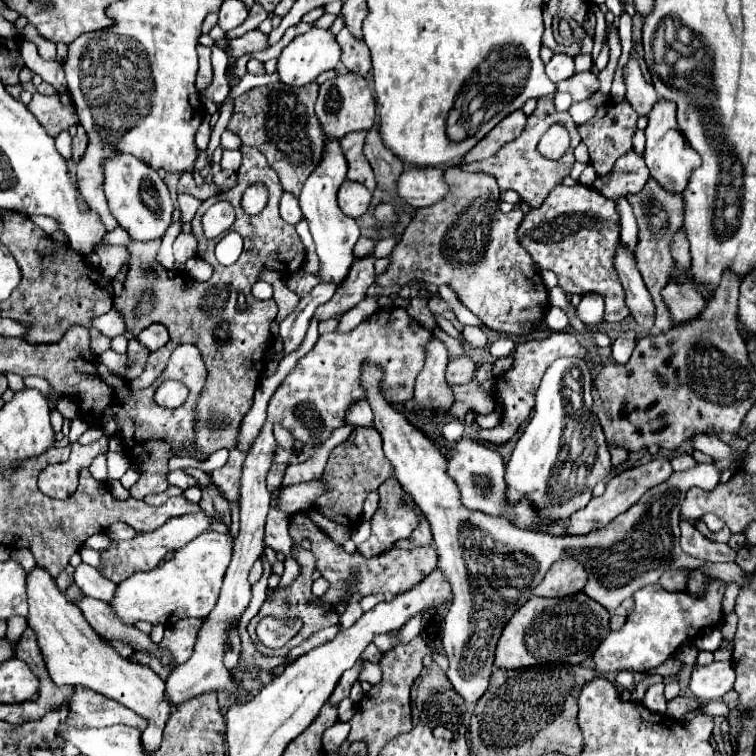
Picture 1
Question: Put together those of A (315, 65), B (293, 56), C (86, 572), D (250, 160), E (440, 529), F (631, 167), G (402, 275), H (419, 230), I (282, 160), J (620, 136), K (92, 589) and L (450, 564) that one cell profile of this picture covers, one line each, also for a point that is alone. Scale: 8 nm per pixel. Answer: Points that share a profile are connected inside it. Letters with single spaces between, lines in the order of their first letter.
A B
C K
D
E L
F
G H
I
J

